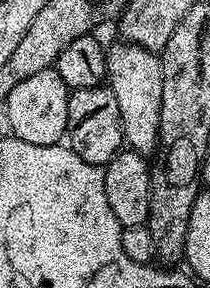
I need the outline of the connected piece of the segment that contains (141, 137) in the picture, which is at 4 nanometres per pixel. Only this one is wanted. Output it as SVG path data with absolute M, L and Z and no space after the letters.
M117 44L106 49L106 81L112 95L116 95L116 107L120 107L122 135L125 144L134 152L150 155L159 144L162 58L139 45Z

